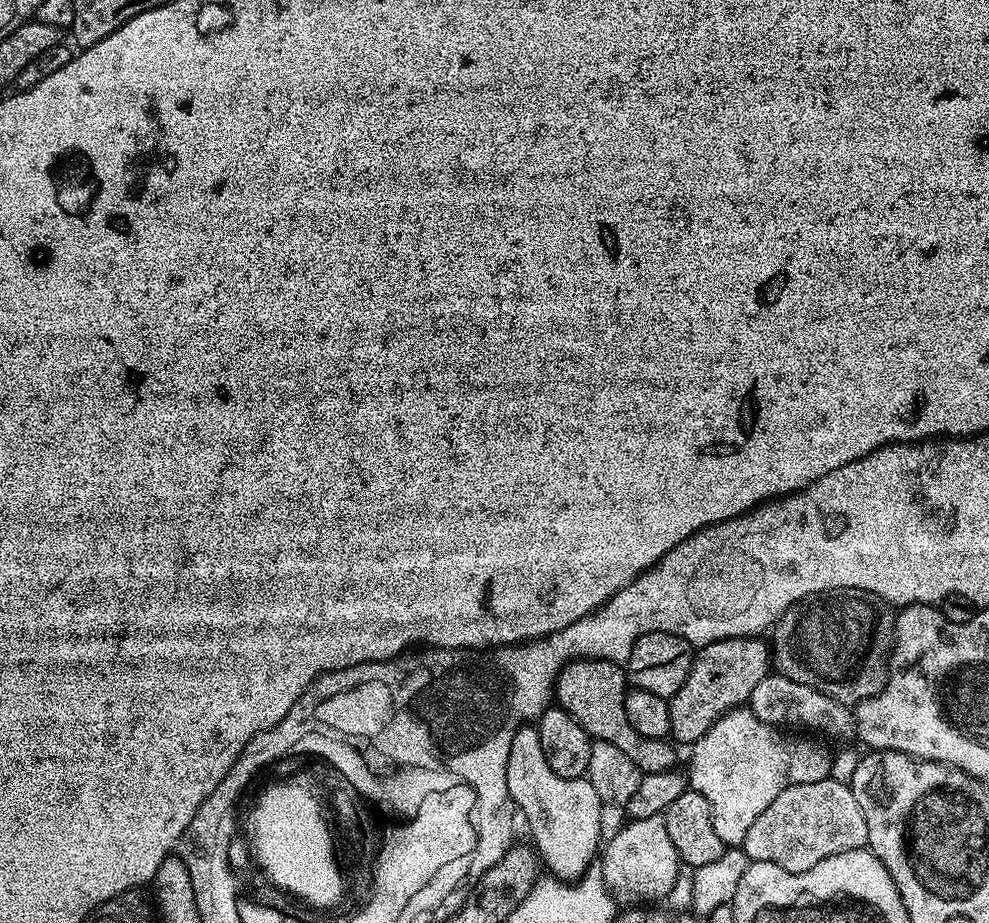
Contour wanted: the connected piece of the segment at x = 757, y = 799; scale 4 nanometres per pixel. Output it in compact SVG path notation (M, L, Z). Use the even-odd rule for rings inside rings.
M747 706L731 709L719 716L702 734L702 738L691 745L692 761L686 767L686 775L691 791L702 794L706 802L710 802L710 810L714 818L714 830L718 830L718 836L722 838L726 846L743 845L746 838L746 830L754 826L754 818L782 794L782 790L789 784L805 784L806 782L818 782L826 780L832 774L831 751L827 752L820 744L807 740L807 735L792 734L784 740L779 727L762 722Z

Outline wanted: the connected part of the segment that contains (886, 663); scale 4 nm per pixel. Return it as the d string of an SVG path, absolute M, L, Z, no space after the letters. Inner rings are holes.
M855 590L815 592L813 596L802 598L798 603L790 605L771 629L770 660L775 671L849 706L878 694L884 689L890 675L890 645L894 628L884 608L885 601L879 596Z

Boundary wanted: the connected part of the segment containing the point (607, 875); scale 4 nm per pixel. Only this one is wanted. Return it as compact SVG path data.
M663 815L633 820L625 825L602 852L602 875L609 892L624 906L644 906L640 904L647 900L664 900L667 896L669 899L680 877L682 861L670 840Z

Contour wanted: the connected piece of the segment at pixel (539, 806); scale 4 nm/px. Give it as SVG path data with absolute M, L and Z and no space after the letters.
M524 730L517 731L514 742L510 746L510 758L506 762L506 786L512 795L513 805L526 814L531 843L534 845L545 869L548 868L553 877L563 882L575 882L593 867L598 856L600 844L600 807L602 801L594 786L587 778L567 780L550 770L550 762L546 762L546 754L542 754L542 738L538 734L527 736Z

